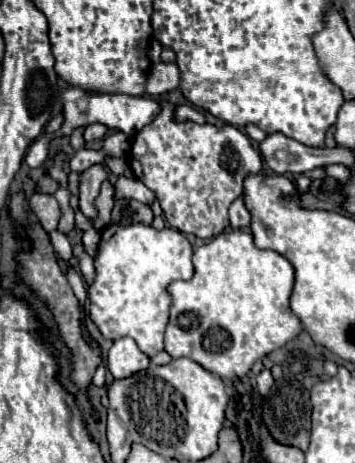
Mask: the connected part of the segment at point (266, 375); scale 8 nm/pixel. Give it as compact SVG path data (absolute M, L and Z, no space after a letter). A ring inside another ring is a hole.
M262 369L262 373L258 375L256 383L258 383L258 391L260 391L262 395L266 395L266 393L270 391L272 383L274 383L274 379L272 379L272 373L270 373L270 369Z

